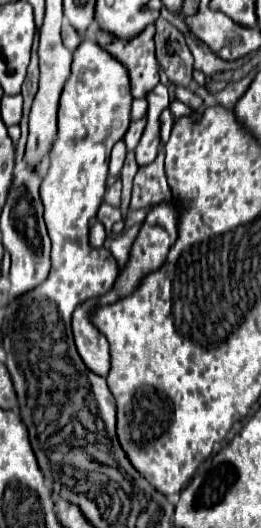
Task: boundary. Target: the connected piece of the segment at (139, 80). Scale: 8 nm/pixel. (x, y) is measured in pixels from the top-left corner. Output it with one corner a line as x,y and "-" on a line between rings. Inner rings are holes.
151,24
141,36
133,36
133,40
117,40
117,36
109,36
109,32
97,28
95,40
127,66
133,96
143,98
159,84
159,64
155,58
155,44
151,42

